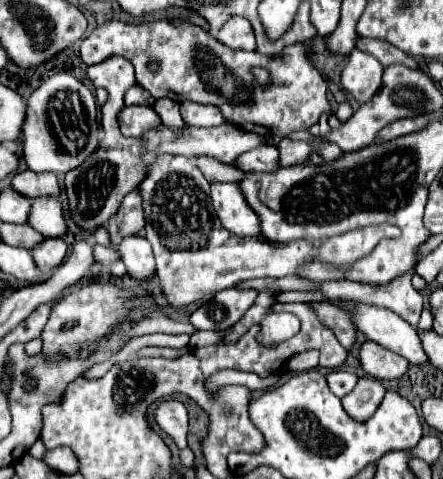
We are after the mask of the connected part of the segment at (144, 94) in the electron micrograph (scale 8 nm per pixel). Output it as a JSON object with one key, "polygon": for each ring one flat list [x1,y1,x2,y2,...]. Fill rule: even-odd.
{"polygon":[[132,86,126,90,124,94,124,104,126,106,134,106,134,104,144,104,144,106,154,106,154,98,152,94,148,94,148,90,144,90,142,86]]}

